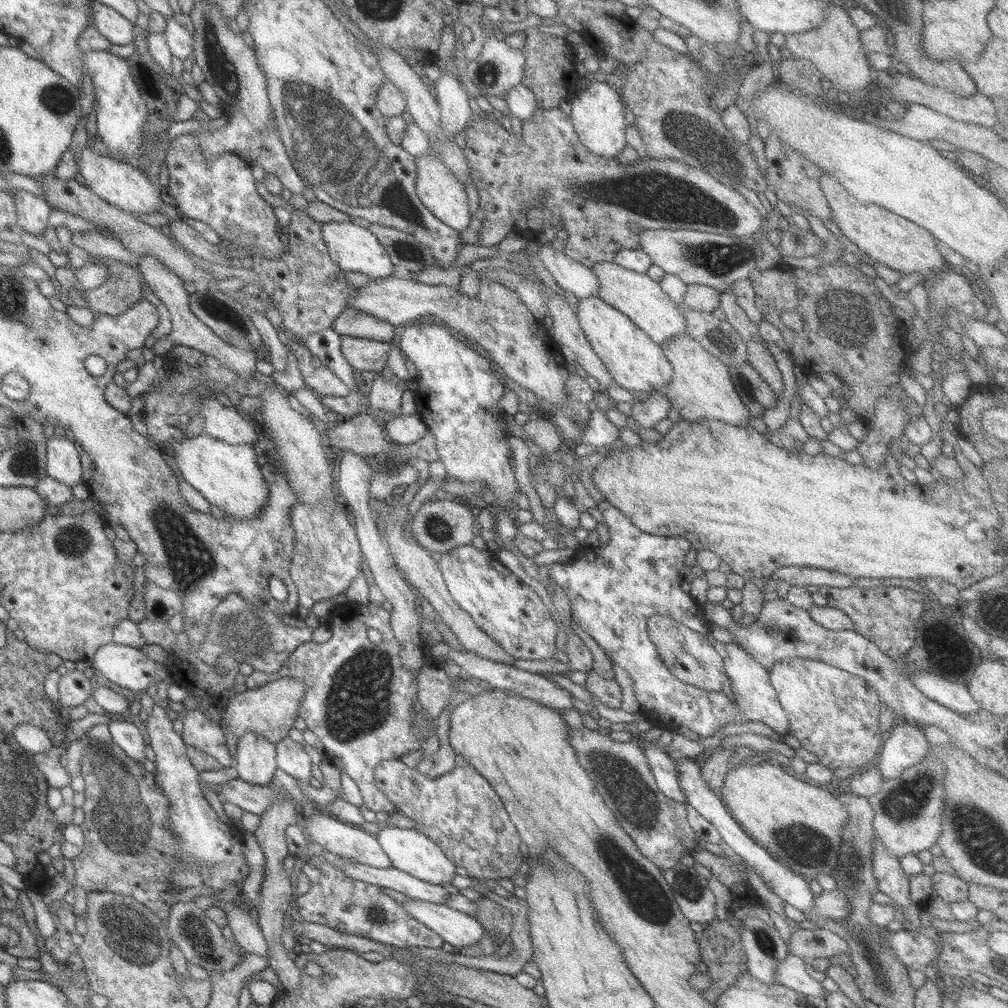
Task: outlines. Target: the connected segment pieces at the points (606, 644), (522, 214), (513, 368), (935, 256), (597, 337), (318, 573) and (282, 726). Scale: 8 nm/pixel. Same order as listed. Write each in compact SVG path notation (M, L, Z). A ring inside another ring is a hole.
M607 501L597 502L608 528L609 541L591 552L583 552L577 562L546 565L548 577L565 592L569 600L570 620L580 628L604 653L625 672L631 681L635 702L645 720L653 727L673 730L685 726L700 738L707 738L727 725L761 722L778 737L787 737L787 718L769 685L767 672L741 647L722 643L711 636L710 622L704 618L703 606L679 587L683 558L690 544L681 537L644 533ZM664 616L685 628L704 636L721 657L730 696L709 693L679 682L664 665L647 634L646 618Z
M559 107L549 109L537 109L534 113L533 120L533 152L531 148L527 152L523 152L523 144L525 138L521 140L521 148L519 148L519 140L515 140L515 135L512 132L507 132L500 126L499 122L492 122L488 118L486 120L471 120L470 124L463 129L463 134L466 135L465 157L468 162L468 178L470 184L475 186L479 196L479 208L483 210L484 219L481 220L480 229L477 233L477 242L475 245L483 246L485 248L495 247L499 244L507 234L511 232L520 232L532 230L534 233L543 233L549 225L554 226L555 229L563 229L567 233L565 240L565 247L562 253L574 262L579 262L582 266L591 269L596 263L614 263L613 254L621 250L640 250L639 248L639 235L641 231L645 230L695 230L698 232L707 232L710 234L730 235L731 237L752 237L758 236L761 233L761 226L763 221L759 212L751 206L741 194L736 190L725 186L723 183L715 180L711 175L705 174L697 167L687 166L678 160L672 158L652 159L647 156L640 157L636 162L630 163L628 166L622 165L614 158L605 158L591 154L584 148L583 144L578 141L575 129L571 124L571 117L565 115Z
M389 276L388 278L369 281L369 284L359 288L358 292L354 292L354 295L348 298L346 307L355 312L370 314L394 327L415 323L415 318L420 319L420 321L435 321L435 324L447 327L447 330L450 330L469 346L477 345L477 348L485 350L486 359L495 362L495 366L501 368L504 376L517 382L521 388L533 392L537 399L544 400L548 404L565 402L568 398L564 385L568 375L567 362L560 353L559 344L550 337L549 332L544 329L541 322L526 310L518 294L509 288L504 288L499 282L491 282L491 280L482 280L477 294L473 298L457 292L459 290L455 291L449 288L447 284L427 286L427 284L421 284L406 277Z
M823 174L818 181L821 194L827 201L827 208L831 212L829 220L837 226L849 242L875 263L903 275L929 272L937 274L947 268L943 257L935 248L935 240L923 228L915 226L913 222L907 222L875 204L861 204L859 201L855 201L832 176Z
M588 296L587 298L578 299L576 319L593 354L599 358L617 386L628 390L631 394L639 396L641 394L651 393L652 390L661 392L662 388L665 388L665 385L672 379L670 364L665 359L665 356L663 356L660 346L653 343L624 314L611 308L611 306L603 302L599 297Z
M295 503L290 508L290 524L293 529L295 546L288 573L298 594L298 605L308 610L313 604L317 604L321 600L327 600L332 596L343 593L349 583L357 576L357 573L363 570L359 543L354 528L349 525L349 520L345 517L346 512L344 509L343 505L338 505L334 510L334 514L326 514L320 508L320 504Z
M291 677L271 678L267 685L261 686L259 689L245 690L243 693L235 694L230 698L218 723L237 739L241 739L243 733L253 733L253 735L259 735L259 738L275 746L288 736L288 730L293 727L295 718L298 716L297 710L301 704L303 692L305 689L303 689L303 683L299 682L299 679Z

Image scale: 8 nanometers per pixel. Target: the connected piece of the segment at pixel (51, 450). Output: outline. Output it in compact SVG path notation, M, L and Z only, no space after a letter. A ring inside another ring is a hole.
M50 436L46 439L46 476L72 487L81 482L80 455L77 448L65 437Z

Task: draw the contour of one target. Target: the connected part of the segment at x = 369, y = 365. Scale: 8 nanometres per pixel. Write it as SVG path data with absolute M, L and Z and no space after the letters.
M340 336L339 342L344 361L354 371L364 370L373 375L385 371L385 361L390 348L389 343L347 336Z

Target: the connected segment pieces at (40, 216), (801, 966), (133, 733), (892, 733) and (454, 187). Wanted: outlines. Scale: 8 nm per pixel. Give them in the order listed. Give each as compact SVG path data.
M15 191L11 196L15 200L17 226L31 236L41 235L47 228L47 219L52 210L49 204L41 196L25 191Z
M789 953L781 962L776 964L775 983L798 992L805 998L825 998L825 989L820 983L810 978L805 972L805 960Z
M113 721L107 725L109 737L113 745L117 746L127 758L141 764L144 760L145 742L137 728L124 721Z
M897 722L885 734L875 759L875 768L884 779L897 778L923 760L927 754L927 741L923 735L922 728L907 722Z
M427 152L414 157L416 164L415 188L420 204L443 225L460 233L470 225L469 208L464 186L455 178L454 174L439 160Z

